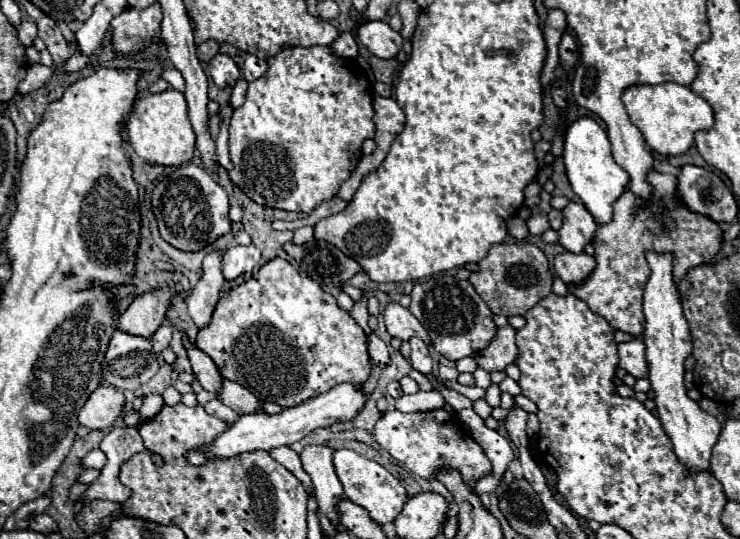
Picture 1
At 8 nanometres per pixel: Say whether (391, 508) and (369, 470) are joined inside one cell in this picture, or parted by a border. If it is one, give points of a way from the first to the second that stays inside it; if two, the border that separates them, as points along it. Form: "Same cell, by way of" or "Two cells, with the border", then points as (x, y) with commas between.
Same cell, by way of (379, 491)

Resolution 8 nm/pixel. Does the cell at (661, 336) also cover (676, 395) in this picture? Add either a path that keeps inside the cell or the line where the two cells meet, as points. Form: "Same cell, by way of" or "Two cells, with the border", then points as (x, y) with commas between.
Same cell, by way of (666, 352)

